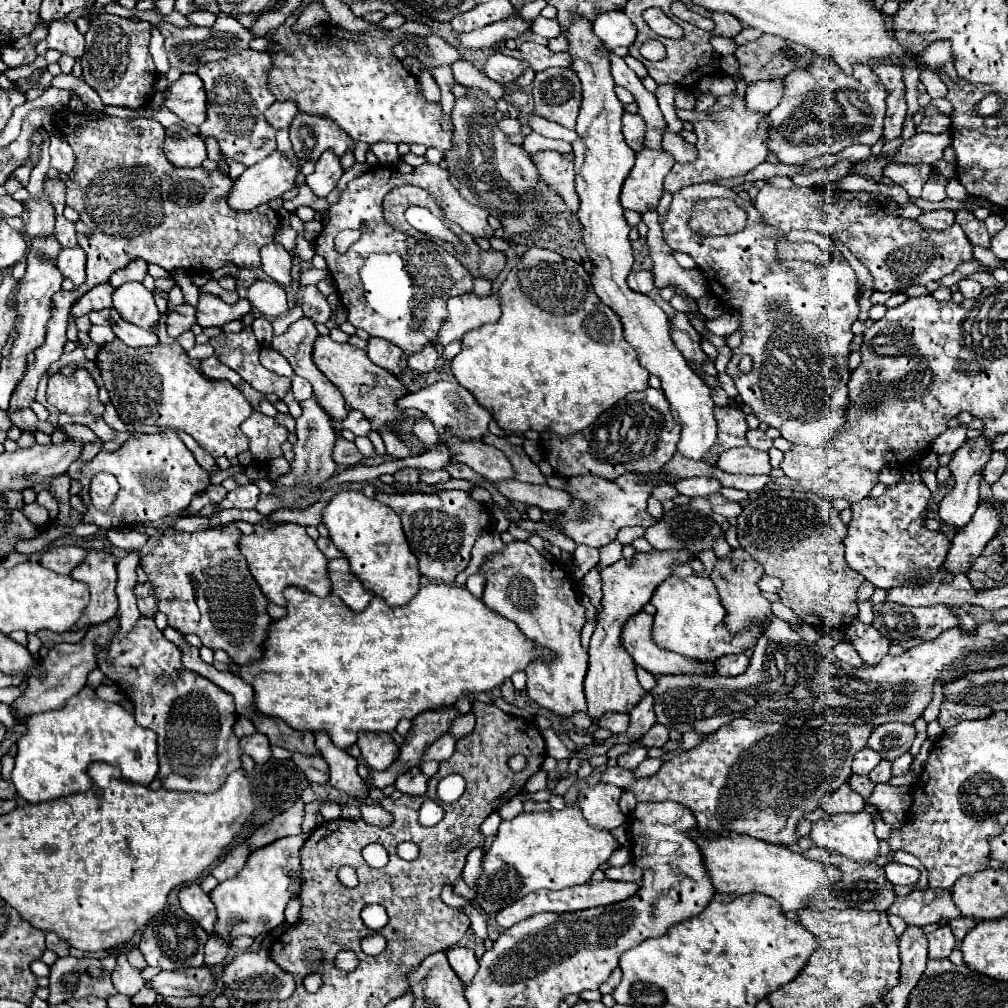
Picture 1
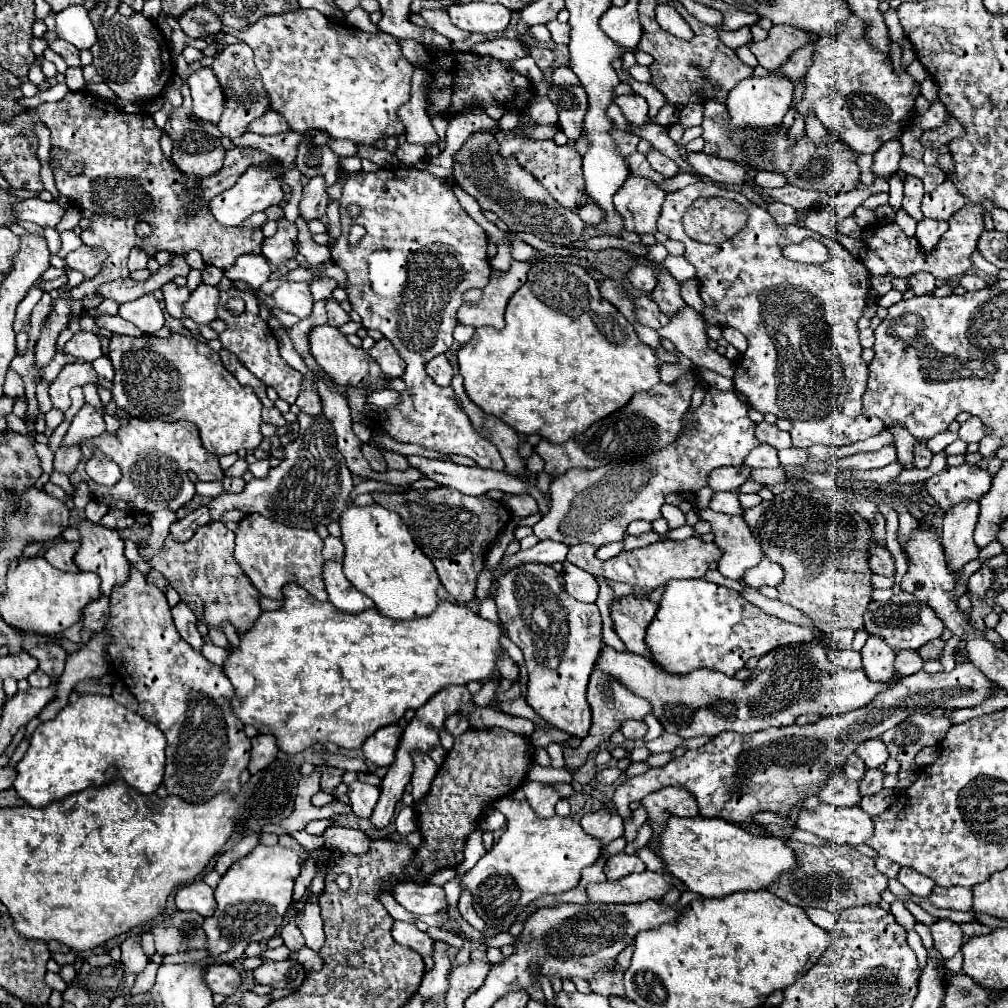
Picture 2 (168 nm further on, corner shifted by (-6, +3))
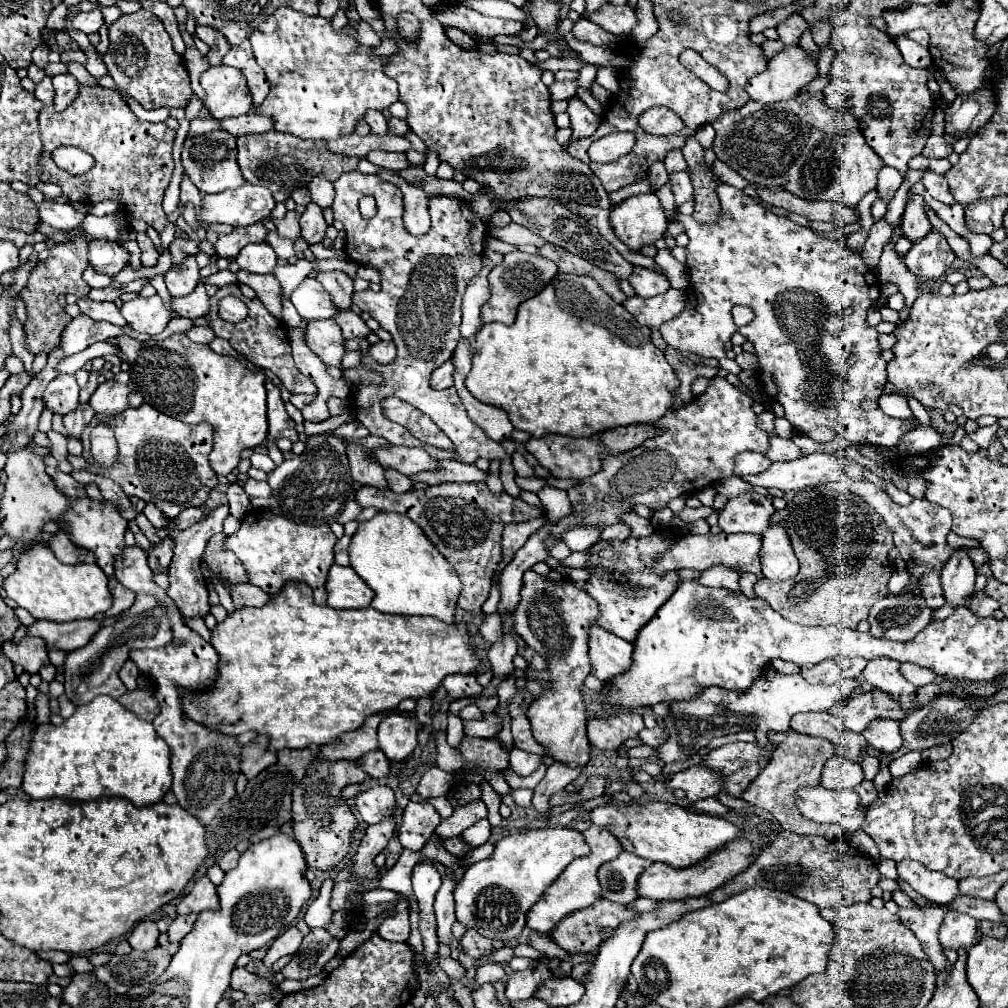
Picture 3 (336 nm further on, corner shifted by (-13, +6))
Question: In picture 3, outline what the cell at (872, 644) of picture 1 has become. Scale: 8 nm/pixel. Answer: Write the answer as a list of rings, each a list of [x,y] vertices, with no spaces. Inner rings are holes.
[[[874,659],[868,661],[866,669],[862,671],[862,677],[876,689],[882,689],[890,693],[896,701],[900,701],[902,709],[914,711],[918,709],[916,705],[916,687],[904,679],[904,675],[898,671],[900,663],[890,661],[890,659]]]

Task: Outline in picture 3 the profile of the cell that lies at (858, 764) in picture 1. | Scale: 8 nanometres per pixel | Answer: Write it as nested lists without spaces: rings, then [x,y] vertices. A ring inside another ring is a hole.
[[[872,721],[862,735],[866,737],[868,745],[878,753],[894,753],[902,747],[902,737],[898,731],[900,721]]]

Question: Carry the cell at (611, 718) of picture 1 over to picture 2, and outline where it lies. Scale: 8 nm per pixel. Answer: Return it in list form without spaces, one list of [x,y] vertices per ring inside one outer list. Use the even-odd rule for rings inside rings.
[[[629,720],[627,724],[623,724],[621,732],[623,732],[623,736],[625,736],[627,740],[639,740],[639,738],[643,738],[643,736],[647,734],[647,726],[645,726],[645,722]]]

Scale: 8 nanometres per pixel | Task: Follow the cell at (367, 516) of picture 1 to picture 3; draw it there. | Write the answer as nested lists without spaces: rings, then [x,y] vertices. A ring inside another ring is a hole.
[[[376,513],[372,519],[362,521],[358,525],[358,531],[352,535],[348,553],[350,553],[350,567],[376,593],[372,599],[374,609],[396,615],[432,615],[446,623],[454,621],[454,607],[462,589],[460,579],[454,567],[438,553],[438,549],[430,543],[430,539],[422,533],[422,529],[408,517],[402,517],[400,513]]]

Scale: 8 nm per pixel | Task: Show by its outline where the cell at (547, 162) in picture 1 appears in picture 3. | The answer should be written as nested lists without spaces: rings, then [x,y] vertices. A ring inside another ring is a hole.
[[[396,11],[394,17],[388,17],[386,29],[396,37],[400,53],[392,55],[390,63],[386,65],[386,75],[394,77],[400,89],[400,101],[408,105],[408,125],[410,129],[430,147],[436,149],[442,157],[442,161],[448,161],[454,169],[460,169],[470,179],[476,179],[480,185],[490,185],[500,199],[520,199],[526,195],[536,197],[554,197],[562,201],[564,207],[578,213],[580,217],[586,217],[592,225],[598,227],[602,237],[614,245],[614,249],[626,257],[632,265],[646,267],[652,271],[658,271],[664,275],[664,269],[652,259],[642,255],[640,251],[632,251],[626,243],[622,243],[612,225],[610,225],[610,197],[606,189],[602,187],[600,179],[590,171],[590,167],[566,153],[566,147],[562,147],[556,141],[556,123],[554,115],[550,111],[550,91],[540,81],[542,69],[528,63],[520,55],[508,55],[508,53],[482,53],[480,49],[460,49],[456,47],[444,33],[444,27],[436,19],[434,11],[408,11],[414,13],[420,19],[420,29],[416,33],[416,39],[408,41],[400,35],[396,17],[404,11]]]

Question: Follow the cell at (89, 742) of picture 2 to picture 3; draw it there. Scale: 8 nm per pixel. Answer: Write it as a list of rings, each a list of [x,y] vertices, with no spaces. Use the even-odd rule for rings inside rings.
[[[94,697],[90,703],[80,705],[72,717],[64,719],[62,725],[38,725],[30,741],[30,753],[26,757],[26,773],[22,789],[32,799],[50,797],[72,797],[80,801],[100,799],[106,795],[126,797],[136,807],[152,805],[162,801],[164,793],[172,787],[170,771],[170,747],[162,737],[156,735],[152,723],[138,719],[132,711],[122,707],[112,697]]]

